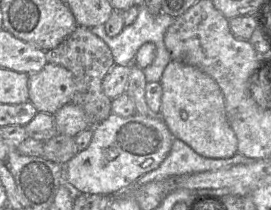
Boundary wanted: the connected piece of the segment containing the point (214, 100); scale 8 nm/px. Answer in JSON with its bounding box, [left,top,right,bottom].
[159,60,238,158]

